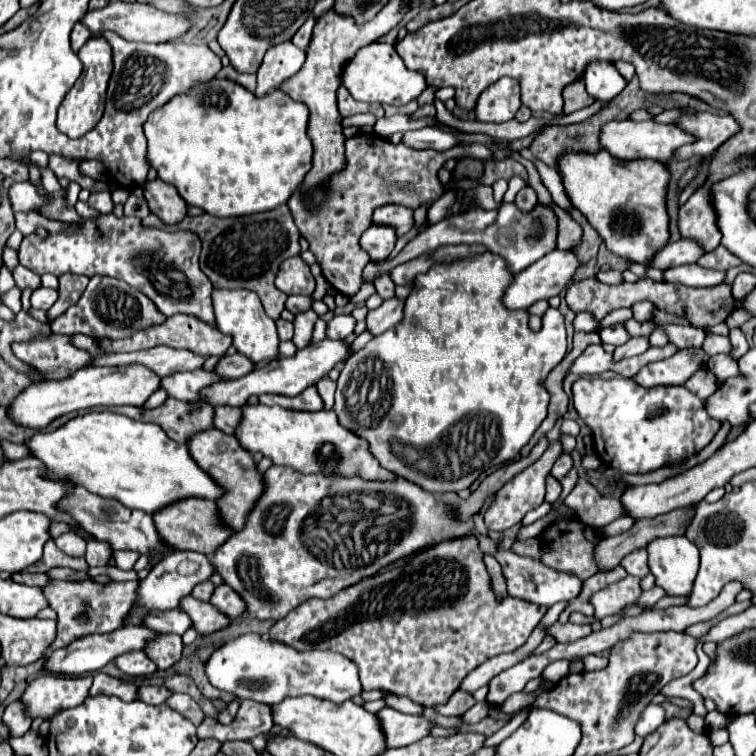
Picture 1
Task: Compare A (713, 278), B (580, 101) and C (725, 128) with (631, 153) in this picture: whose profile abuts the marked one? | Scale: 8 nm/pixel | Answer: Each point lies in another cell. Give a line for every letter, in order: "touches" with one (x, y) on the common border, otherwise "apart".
A: apart
B: apart
C: touches (685, 144)

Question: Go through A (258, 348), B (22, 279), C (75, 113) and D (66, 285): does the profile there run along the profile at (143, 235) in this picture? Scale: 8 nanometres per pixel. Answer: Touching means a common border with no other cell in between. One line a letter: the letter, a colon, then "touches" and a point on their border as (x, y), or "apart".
A: touches (212, 305)
B: touches (30, 269)
C: apart
D: touches (74, 273)

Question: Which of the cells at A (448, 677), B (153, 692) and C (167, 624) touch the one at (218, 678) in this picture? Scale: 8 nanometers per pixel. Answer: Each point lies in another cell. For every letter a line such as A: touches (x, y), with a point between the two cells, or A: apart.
A: touches (323, 650)
B: apart
C: apart

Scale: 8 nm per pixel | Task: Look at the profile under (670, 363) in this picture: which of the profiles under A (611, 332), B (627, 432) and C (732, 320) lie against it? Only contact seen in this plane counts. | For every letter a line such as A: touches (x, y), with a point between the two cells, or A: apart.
A: apart
B: touches (655, 386)
C: apart

